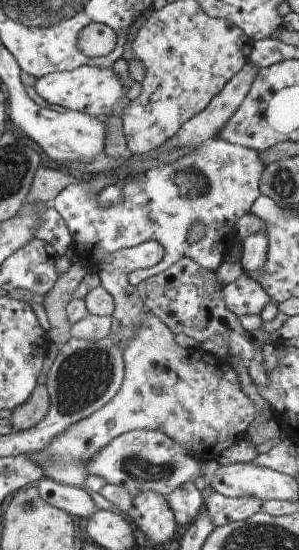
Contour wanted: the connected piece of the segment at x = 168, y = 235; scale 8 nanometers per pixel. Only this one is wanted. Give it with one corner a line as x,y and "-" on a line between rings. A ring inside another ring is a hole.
214,138
202,143
200,148
196,148
194,152
188,152
176,162
162,164
158,168
127,178
121,184
123,195
118,204
102,208
101,200
98,200
99,194
92,192
88,181
82,178
76,184
69,184
61,190
51,205
64,218
73,241
84,246
84,250
79,254
81,262
91,263
93,267
96,260
104,260
104,256
112,255
114,252
137,247
148,241
159,242
164,248
162,260
147,269
136,269
128,274
129,283
135,288
146,279
172,267
182,257
190,257
204,268
216,271
225,262
224,258
236,244
234,224
238,222
238,218
252,212
253,204
262,195
260,182
267,165
262,162
258,153
259,151
252,148
-
192,224
202,224
206,228
206,236
196,243
189,243
186,236

